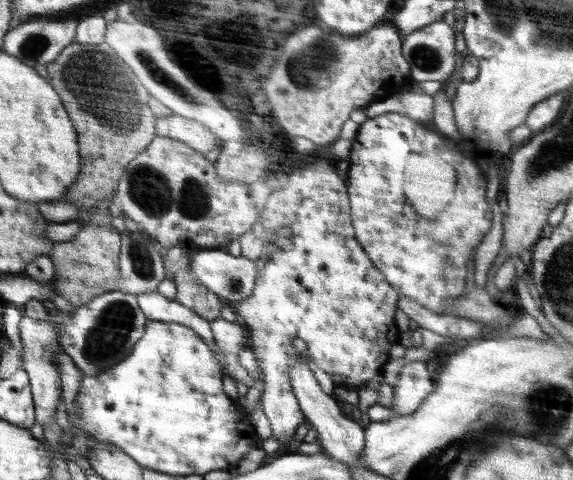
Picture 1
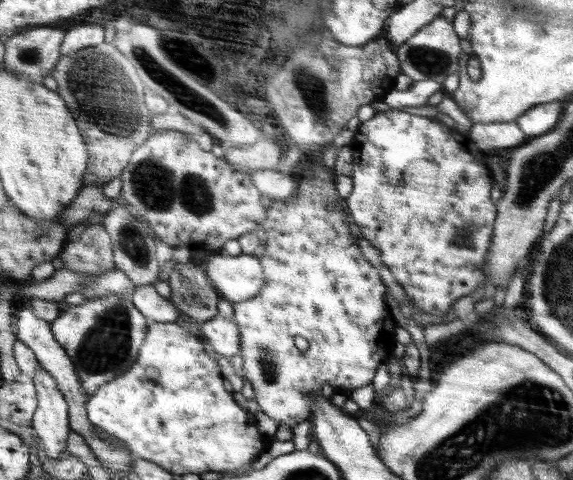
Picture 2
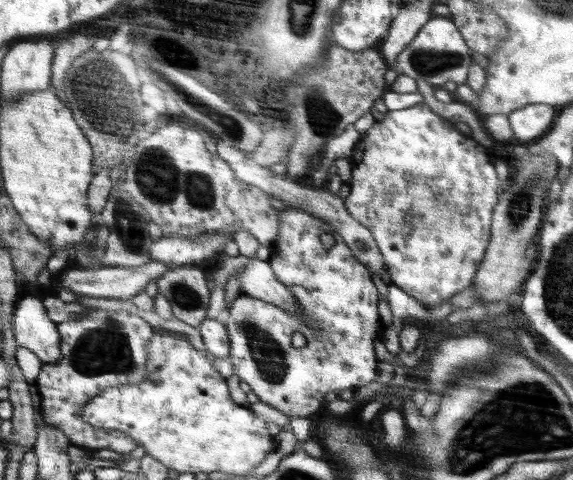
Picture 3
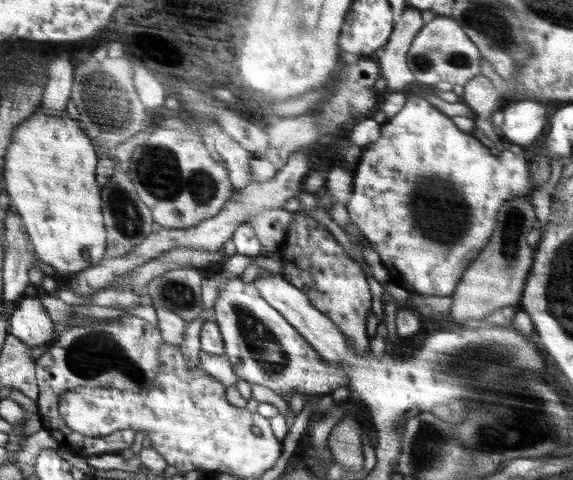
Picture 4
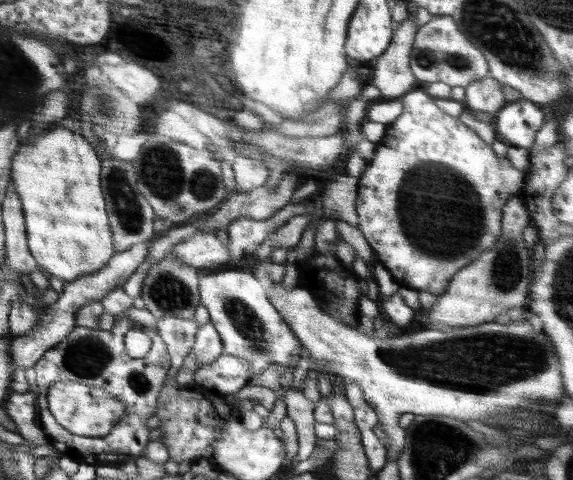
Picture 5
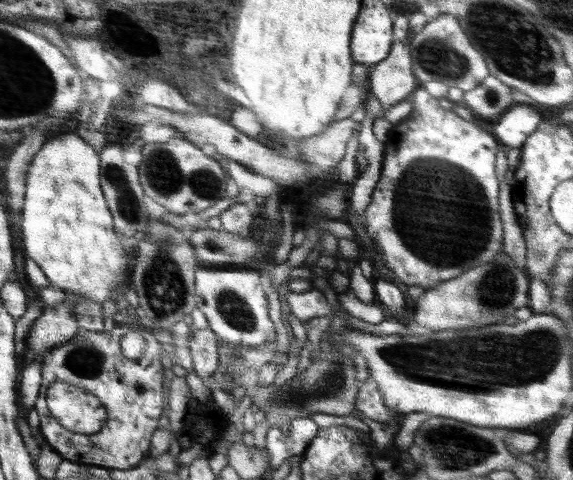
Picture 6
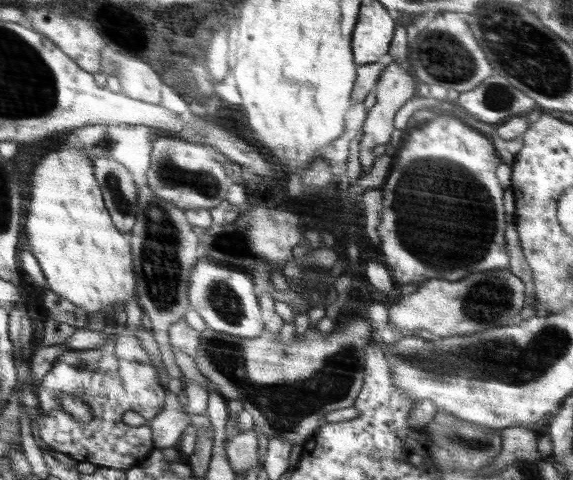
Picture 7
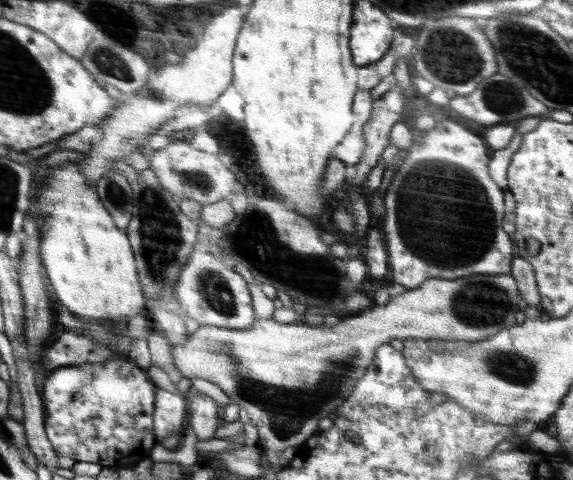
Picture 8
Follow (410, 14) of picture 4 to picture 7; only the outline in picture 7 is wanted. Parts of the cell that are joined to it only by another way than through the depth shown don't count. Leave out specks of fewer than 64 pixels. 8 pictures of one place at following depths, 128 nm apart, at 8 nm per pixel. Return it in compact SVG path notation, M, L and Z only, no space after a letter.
M394 60L390 61L388 66L383 68L380 78L375 84L374 91L376 93L376 103L367 112L366 120L362 131L364 132L362 139L360 140L359 161L361 164L361 170L363 174L367 174L374 164L376 157L372 153L372 148L380 146L380 144L387 145L390 140L390 135L394 131L394 115L402 105L410 100L416 92L416 82L414 82L414 75L411 70L404 70L399 62Z

